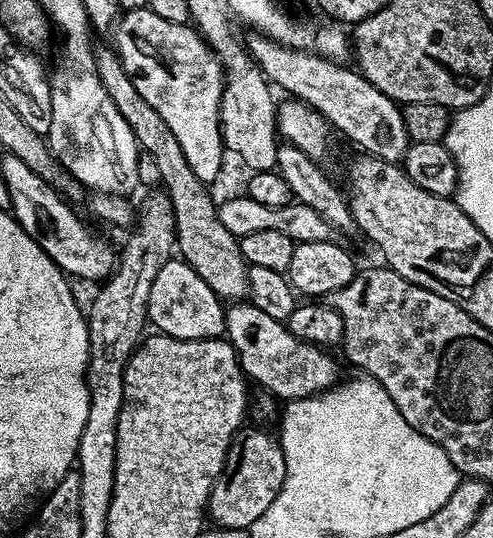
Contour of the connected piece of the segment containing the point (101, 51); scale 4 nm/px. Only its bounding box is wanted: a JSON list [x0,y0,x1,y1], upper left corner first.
[93,43,249,303]

